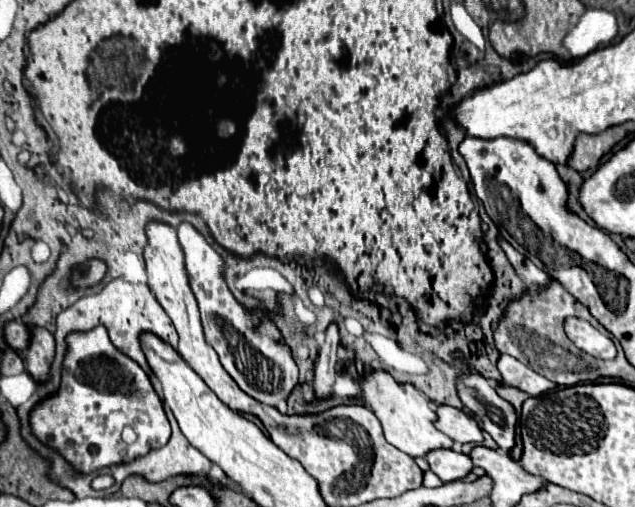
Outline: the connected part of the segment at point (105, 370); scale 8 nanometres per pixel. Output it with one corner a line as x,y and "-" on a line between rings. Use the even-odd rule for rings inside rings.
97,325
89,333
69,333
65,341
67,353
61,369
61,385
29,411
31,433
61,453
81,473
127,463
147,455
151,449
163,447
171,437
163,401
153,389
149,375
109,341
105,327
-
125,425
131,425
137,433
137,441
131,445
121,439

